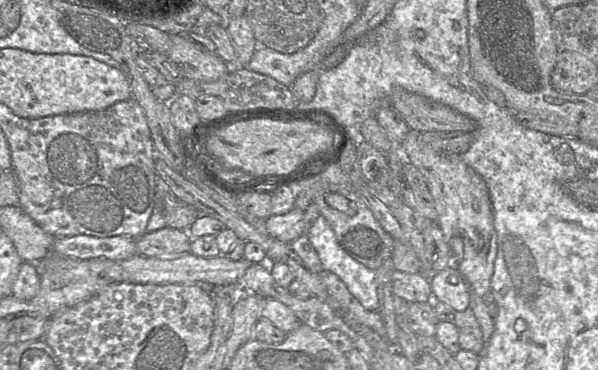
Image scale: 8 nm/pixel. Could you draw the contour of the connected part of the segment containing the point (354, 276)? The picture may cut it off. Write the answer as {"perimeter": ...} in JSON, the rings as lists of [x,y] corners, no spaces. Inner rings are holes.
{"perimeter":[[[320,215],[317,217],[307,235],[309,242],[312,244],[320,259],[323,269],[337,275],[364,309],[378,312],[379,300],[376,289],[375,270],[371,270],[359,263],[342,249],[335,233],[323,216]]]}

